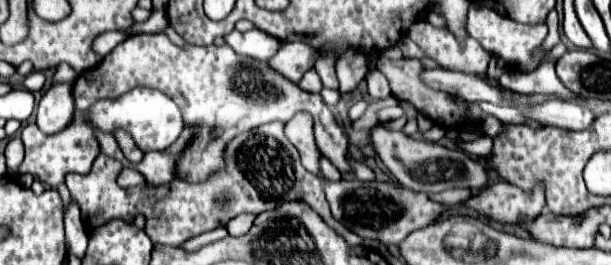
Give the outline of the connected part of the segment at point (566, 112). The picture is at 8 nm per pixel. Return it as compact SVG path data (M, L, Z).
M543 103L541 107L533 109L533 113L523 113L525 117L537 119L543 125L551 125L551 127L561 127L567 131L583 131L589 129L595 115L591 111L585 111L577 105L563 105L563 103Z

